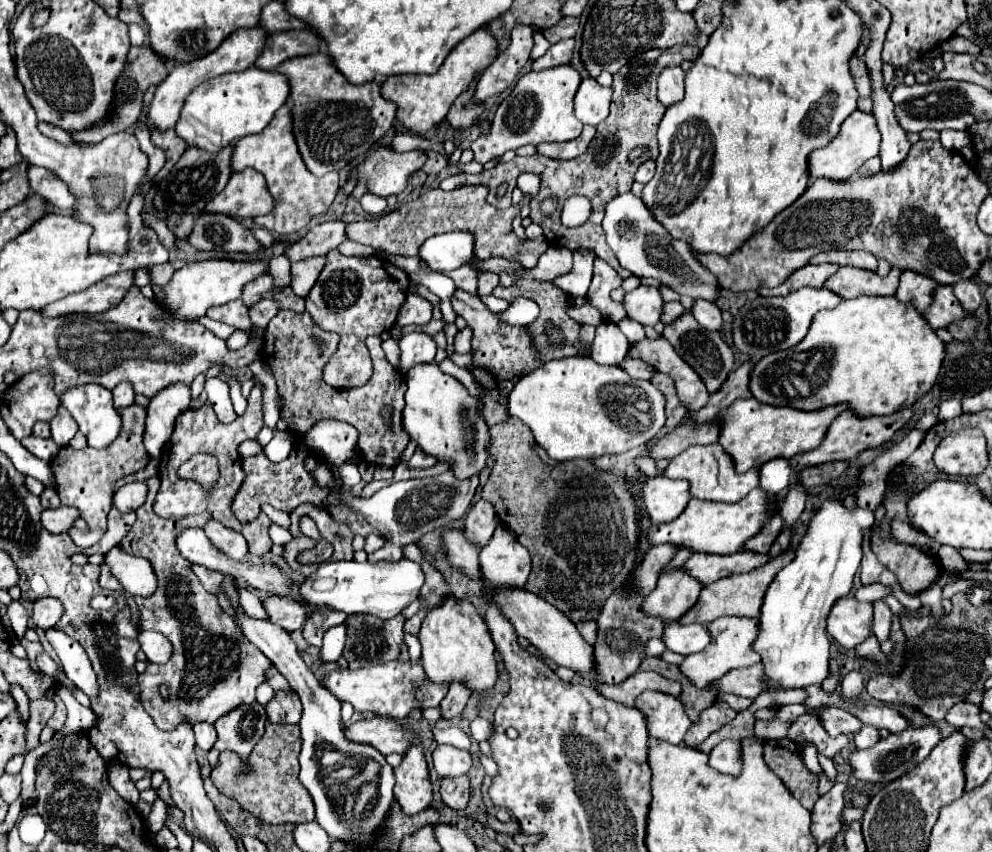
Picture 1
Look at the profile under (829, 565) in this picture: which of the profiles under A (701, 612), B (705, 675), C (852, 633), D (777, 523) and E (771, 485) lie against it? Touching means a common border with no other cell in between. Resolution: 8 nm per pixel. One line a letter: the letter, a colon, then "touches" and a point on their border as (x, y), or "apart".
A: touches (772, 580)
B: touches (754, 641)
C: touches (829, 613)
D: apart
E: apart

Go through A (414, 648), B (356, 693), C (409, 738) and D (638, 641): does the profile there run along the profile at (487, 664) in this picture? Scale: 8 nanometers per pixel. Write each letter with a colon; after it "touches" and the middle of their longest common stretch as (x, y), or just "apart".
A: touches (421, 647)
B: touches (429, 677)
C: apart
D: apart

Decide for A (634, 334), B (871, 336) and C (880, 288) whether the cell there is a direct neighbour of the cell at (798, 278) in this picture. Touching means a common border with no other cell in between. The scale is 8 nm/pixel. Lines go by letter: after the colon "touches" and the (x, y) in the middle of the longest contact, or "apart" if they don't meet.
A: apart
B: apart
C: touches (830, 275)

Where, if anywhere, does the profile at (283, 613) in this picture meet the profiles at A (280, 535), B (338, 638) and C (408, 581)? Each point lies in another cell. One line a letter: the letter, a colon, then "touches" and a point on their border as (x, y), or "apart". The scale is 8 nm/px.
A: apart
B: apart
C: touches (305, 603)

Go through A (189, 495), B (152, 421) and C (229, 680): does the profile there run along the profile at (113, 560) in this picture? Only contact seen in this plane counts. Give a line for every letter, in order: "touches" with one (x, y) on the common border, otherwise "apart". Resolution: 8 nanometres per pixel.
A: apart
B: apart
C: touches (151, 566)

